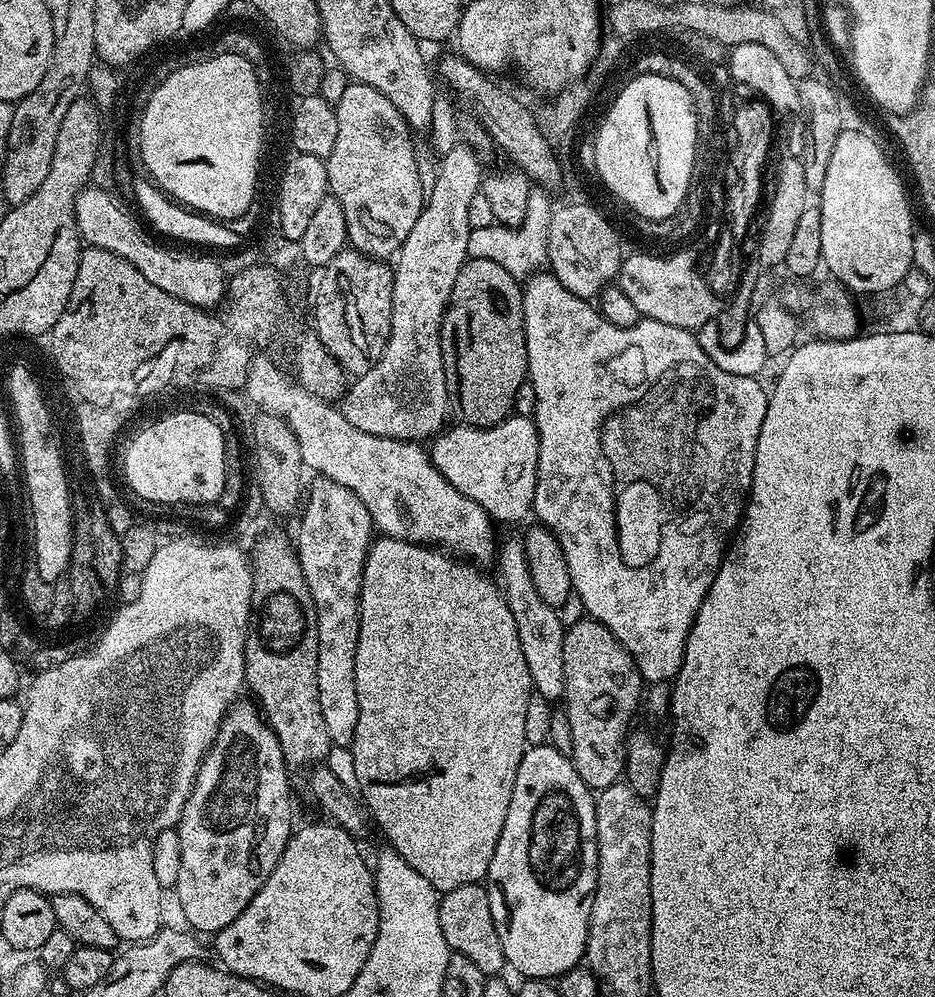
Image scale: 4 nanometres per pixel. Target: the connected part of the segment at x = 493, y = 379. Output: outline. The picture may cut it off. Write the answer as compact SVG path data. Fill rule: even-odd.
M485 258L467 259L458 270L458 278L454 278L454 290L448 299L448 308L444 312L444 321L440 323L440 353L444 363L444 373L446 374L446 390L448 391L448 406L453 417L462 424L468 424L471 428L489 428L495 424L500 424L503 420L509 419L513 415L512 407L514 398L518 394L518 386L526 383L528 374L528 359L526 358L526 334L524 333L524 293L519 279L513 277L509 270L498 263Z

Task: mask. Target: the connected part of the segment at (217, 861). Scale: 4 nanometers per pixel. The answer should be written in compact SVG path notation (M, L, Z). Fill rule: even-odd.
M233 703L220 723L216 741L204 754L196 784L175 827L182 846L182 870L178 870L174 895L184 915L183 923L196 934L220 932L246 910L254 894L270 878L274 866L278 866L278 858L282 858L282 850L286 850L294 831L292 812L288 809L290 769L284 762L278 738L255 703L240 703Z

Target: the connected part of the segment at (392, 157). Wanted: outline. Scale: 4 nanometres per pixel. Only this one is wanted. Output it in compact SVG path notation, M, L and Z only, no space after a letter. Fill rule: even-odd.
M349 82L334 107L338 118L338 138L334 141L334 150L330 150L326 158L328 191L342 206L342 214L346 214L348 244L363 256L395 257L410 230L414 230L414 222L418 222L418 214L422 214L426 203L426 190L419 178L415 158L413 129L402 118L398 106L394 106L386 94L374 90L374 86Z

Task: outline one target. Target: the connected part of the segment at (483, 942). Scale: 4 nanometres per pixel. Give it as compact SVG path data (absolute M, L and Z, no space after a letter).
M483 883L458 886L440 897L442 934L452 952L462 954L482 970L486 978L496 978L505 971L506 961L498 930L494 926L494 914L490 914L490 898Z

